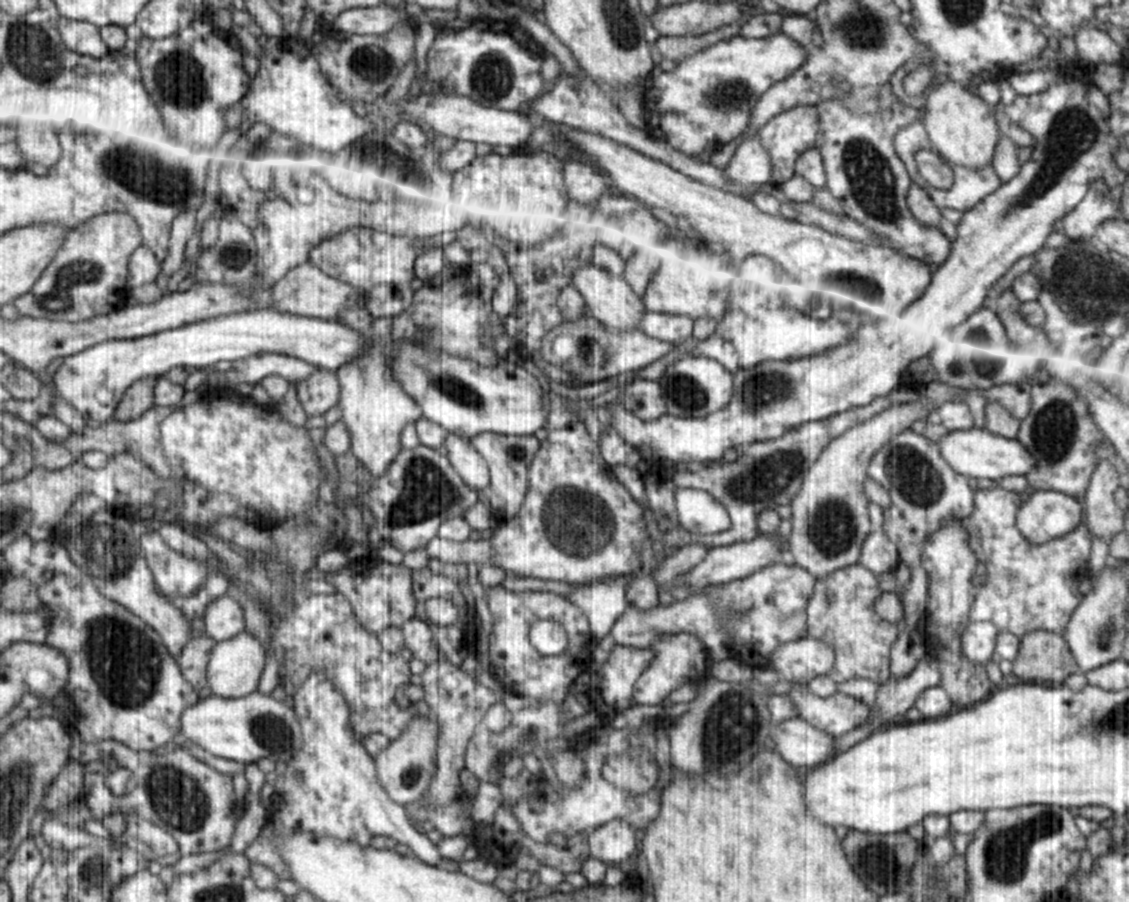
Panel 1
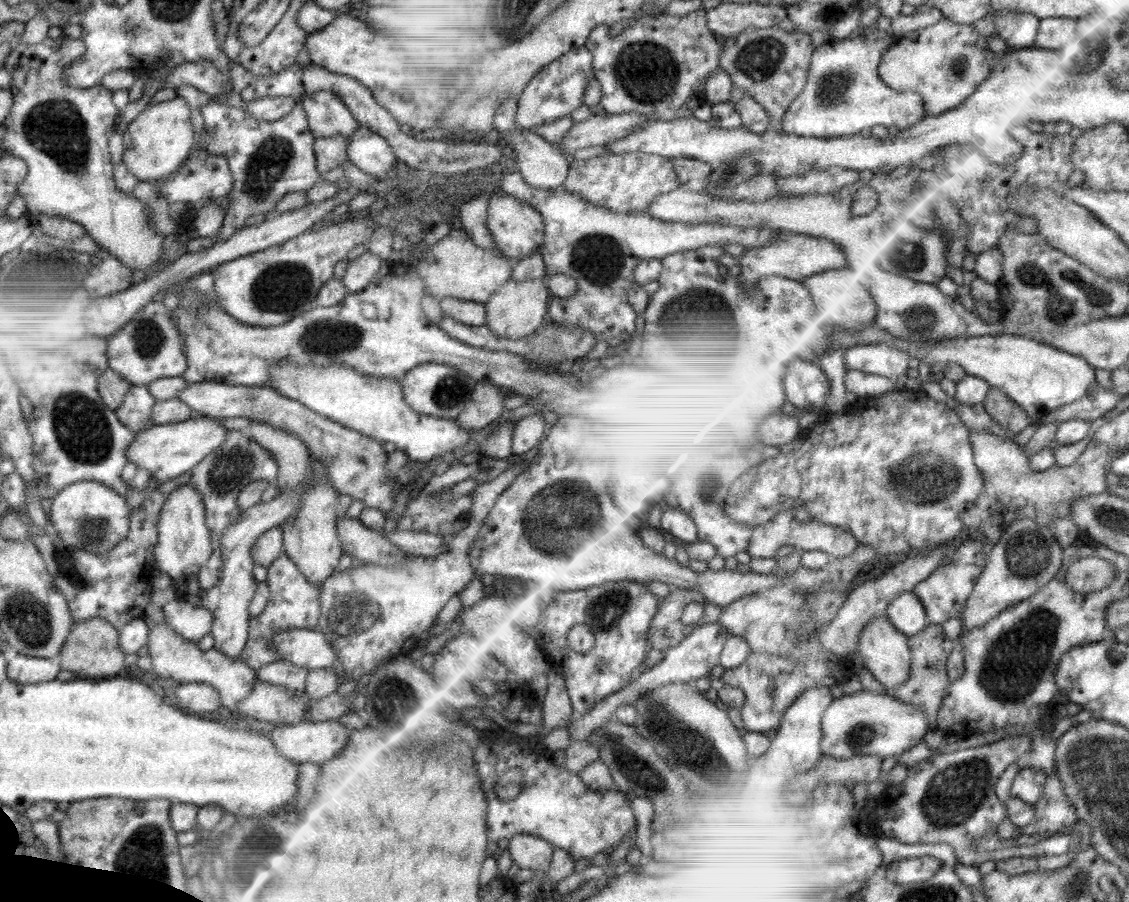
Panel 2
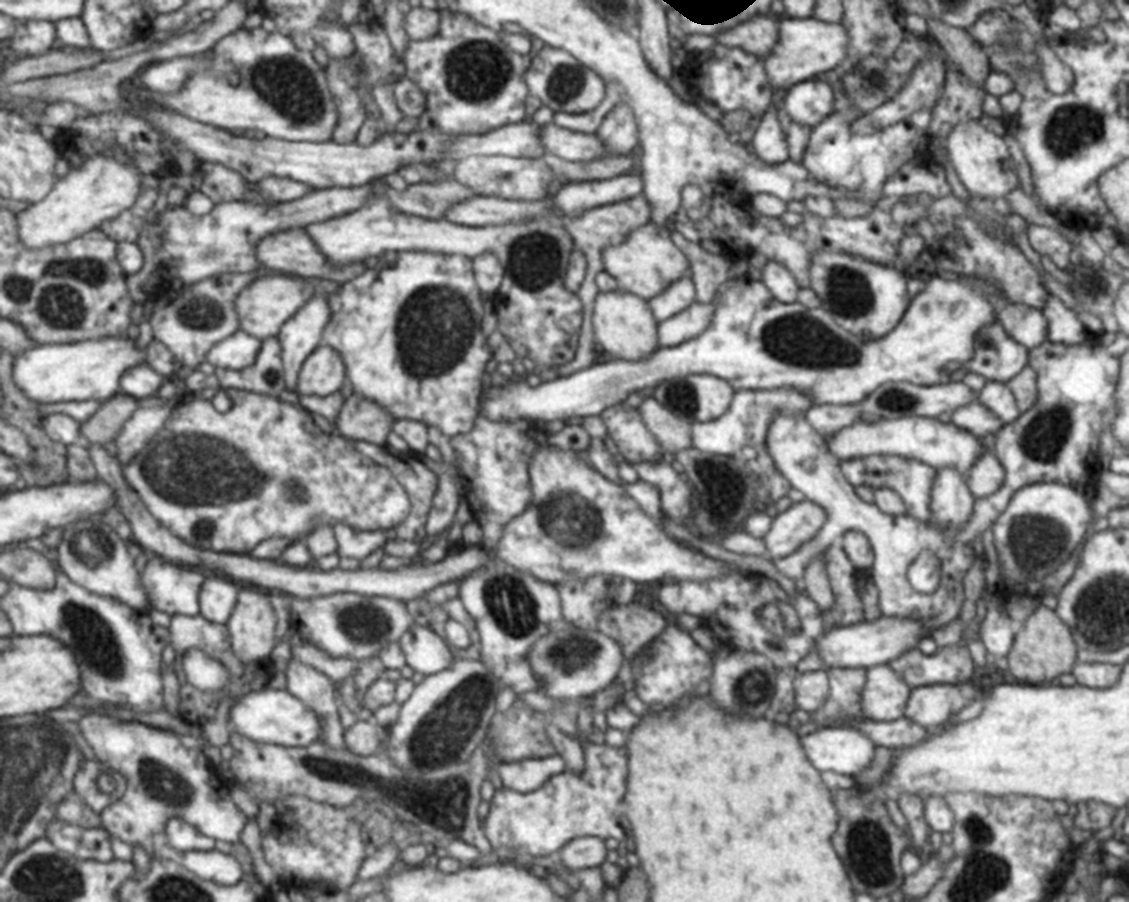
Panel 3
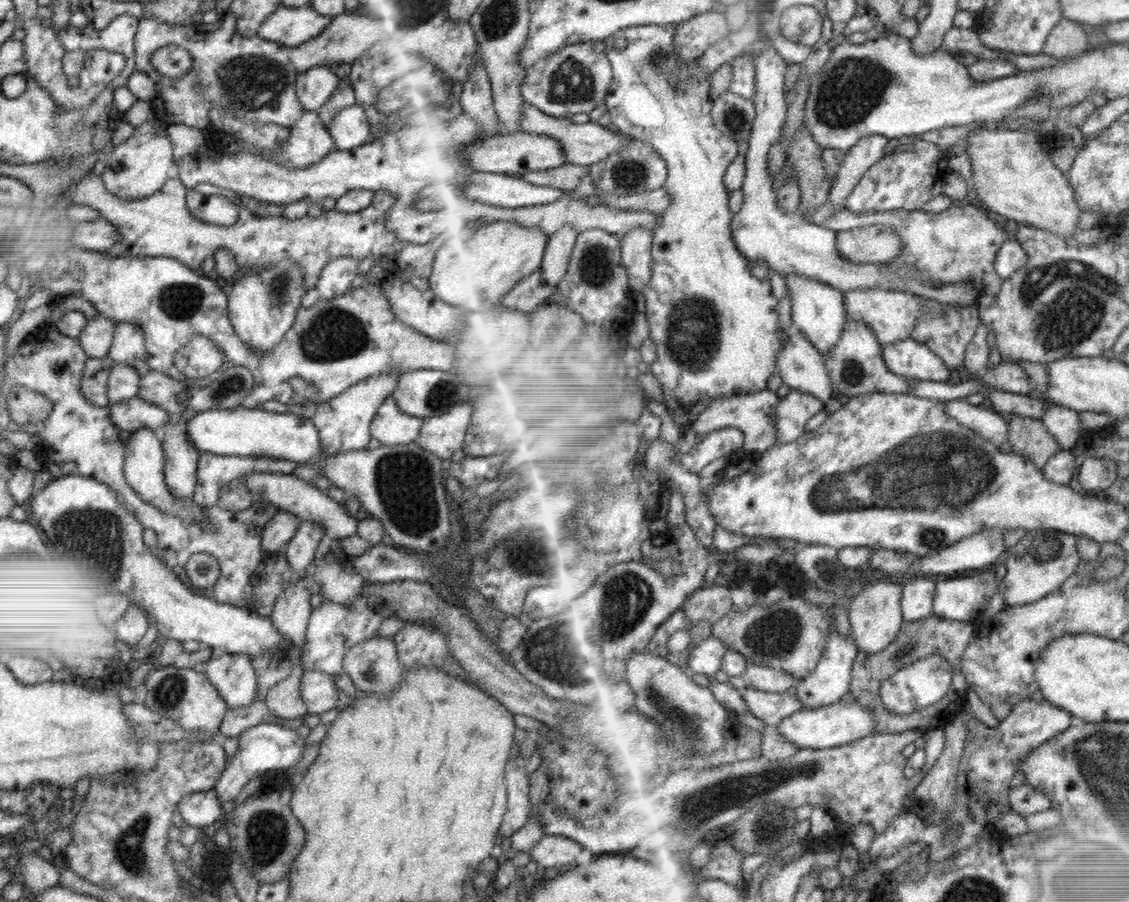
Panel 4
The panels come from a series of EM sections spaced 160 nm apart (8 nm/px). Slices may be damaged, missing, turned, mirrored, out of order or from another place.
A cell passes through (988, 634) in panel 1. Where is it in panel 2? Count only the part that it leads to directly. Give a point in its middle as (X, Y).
(184, 660)

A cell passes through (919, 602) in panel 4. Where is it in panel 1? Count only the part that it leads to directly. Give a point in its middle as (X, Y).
(226, 618)

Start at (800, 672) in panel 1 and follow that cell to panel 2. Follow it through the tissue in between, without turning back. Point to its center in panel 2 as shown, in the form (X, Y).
(308, 648)

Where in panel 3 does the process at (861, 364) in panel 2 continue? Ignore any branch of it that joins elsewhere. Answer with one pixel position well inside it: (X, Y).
(239, 351)

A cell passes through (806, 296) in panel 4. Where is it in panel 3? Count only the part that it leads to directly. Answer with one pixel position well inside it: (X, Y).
(302, 335)

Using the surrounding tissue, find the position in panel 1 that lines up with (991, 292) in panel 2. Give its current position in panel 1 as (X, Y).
(138, 289)

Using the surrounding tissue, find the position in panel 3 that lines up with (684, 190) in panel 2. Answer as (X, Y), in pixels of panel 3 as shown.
(448, 194)

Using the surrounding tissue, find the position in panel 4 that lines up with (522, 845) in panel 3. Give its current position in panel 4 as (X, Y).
(604, 840)

